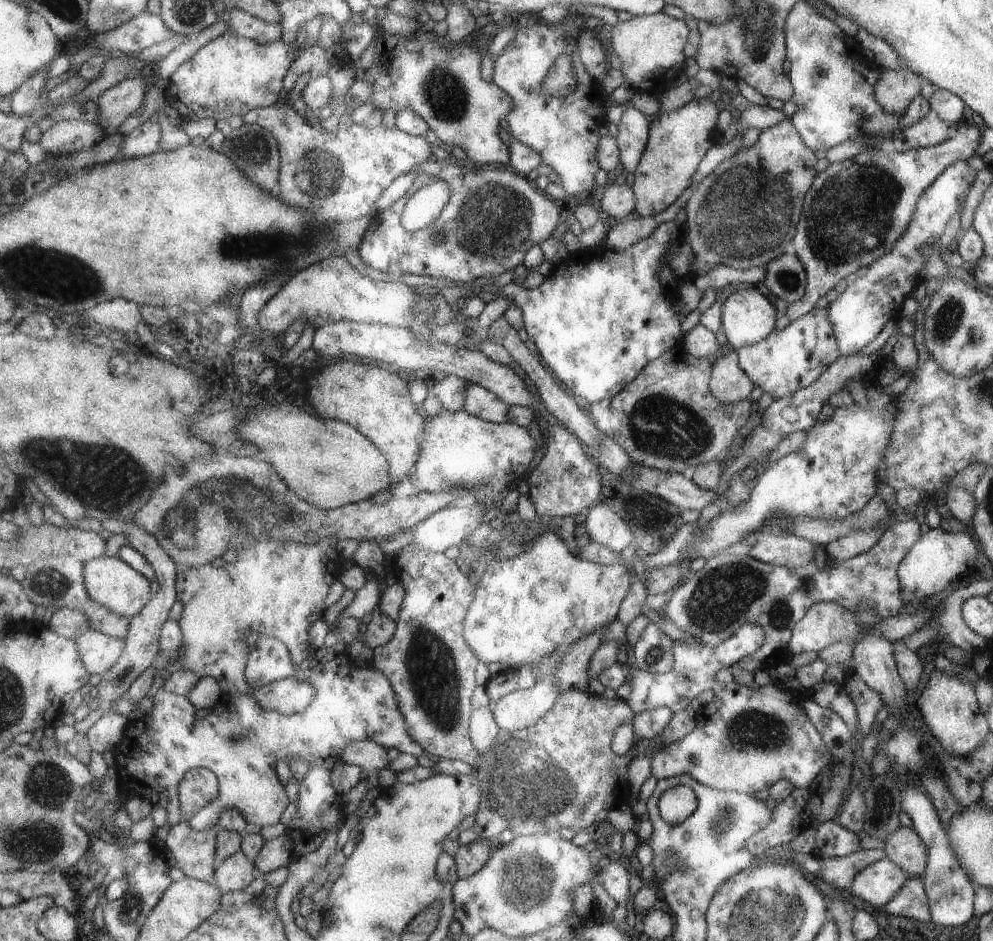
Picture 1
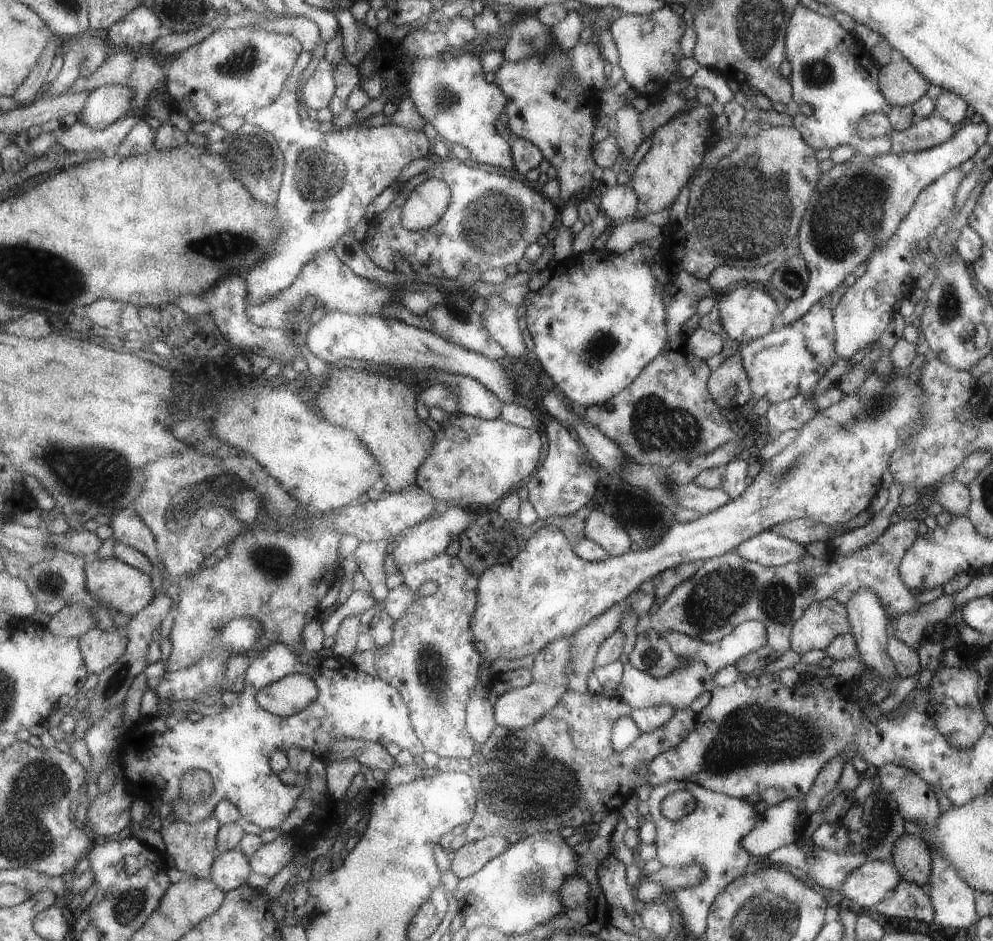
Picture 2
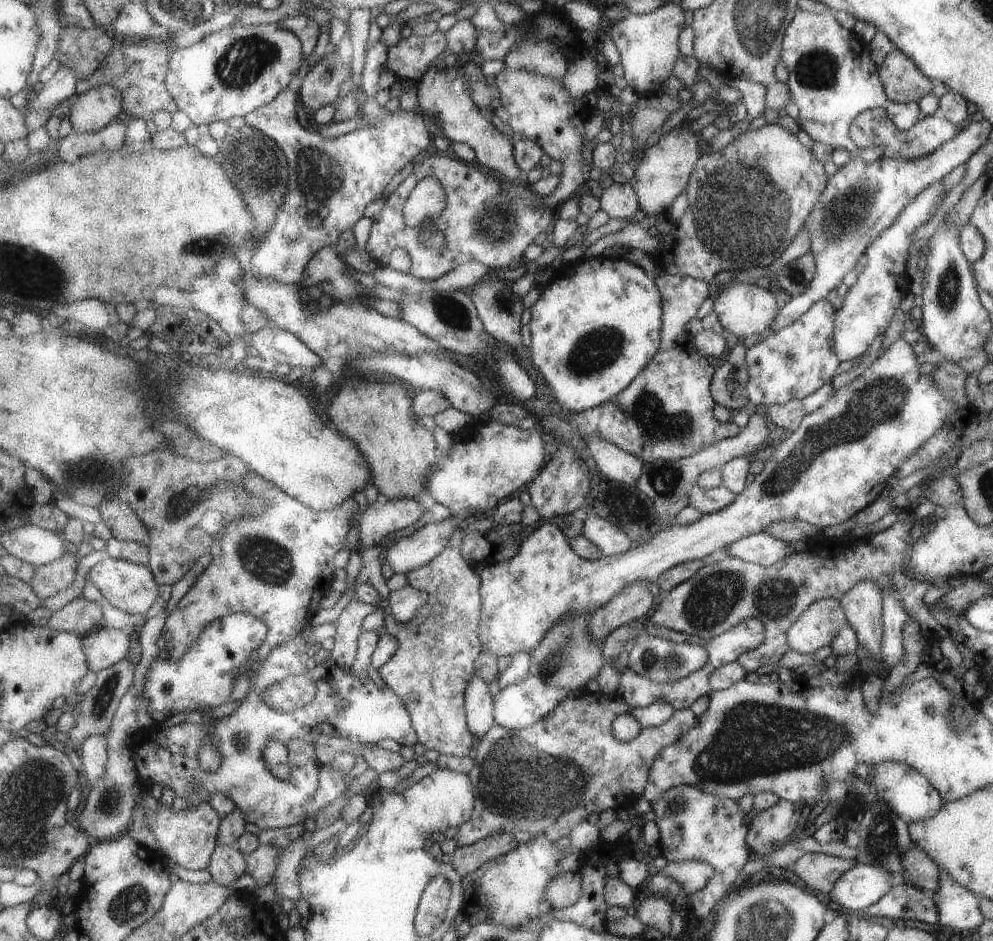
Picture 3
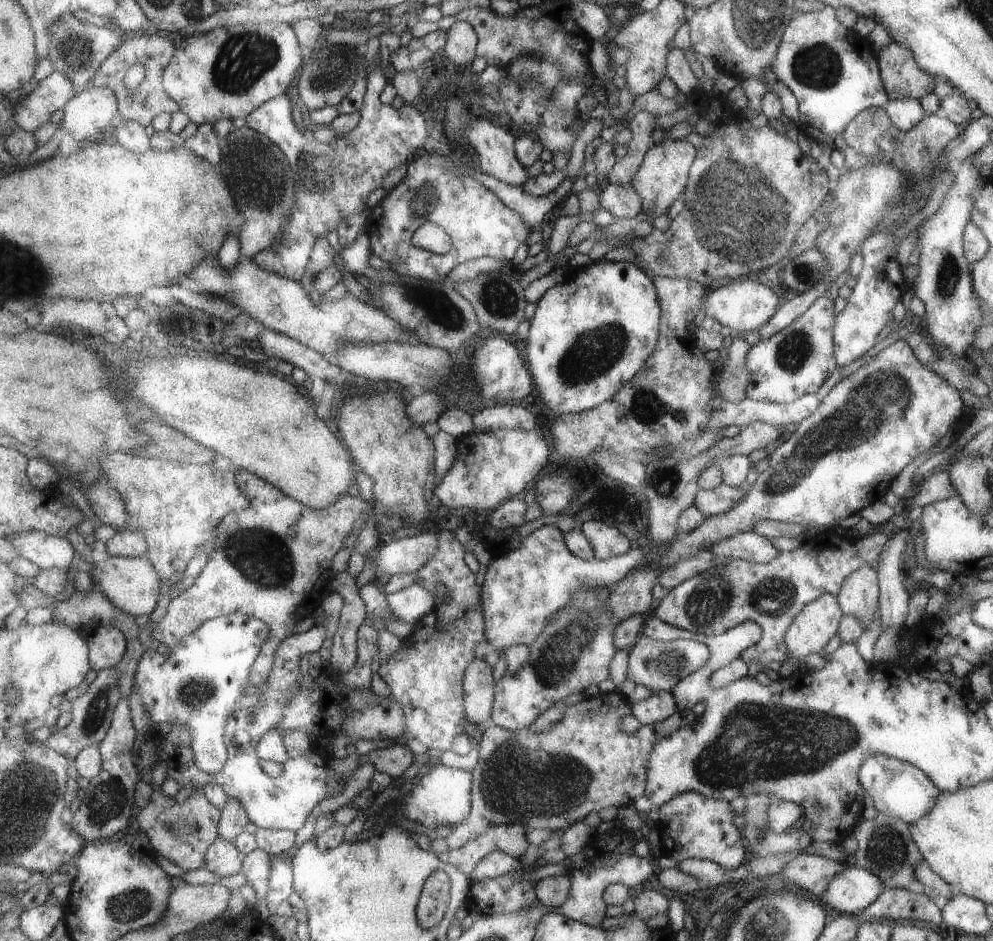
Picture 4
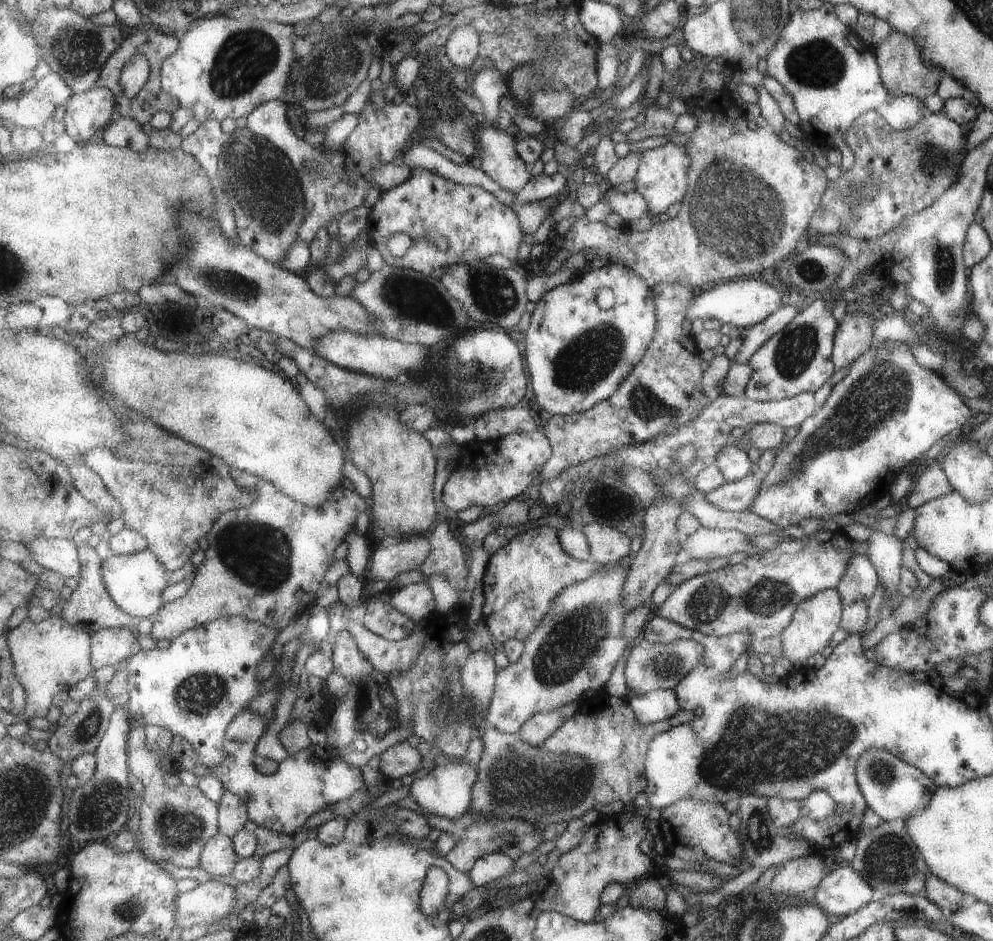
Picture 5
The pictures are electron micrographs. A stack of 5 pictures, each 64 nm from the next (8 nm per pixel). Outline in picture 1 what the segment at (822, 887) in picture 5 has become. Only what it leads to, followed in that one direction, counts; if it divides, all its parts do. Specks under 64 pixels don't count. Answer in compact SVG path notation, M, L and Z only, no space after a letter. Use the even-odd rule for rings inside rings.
M883 858L857 872L847 890L863 902L871 904L873 908L883 908L889 900L893 900L897 890L901 890L905 880L905 870L895 866L891 860Z

